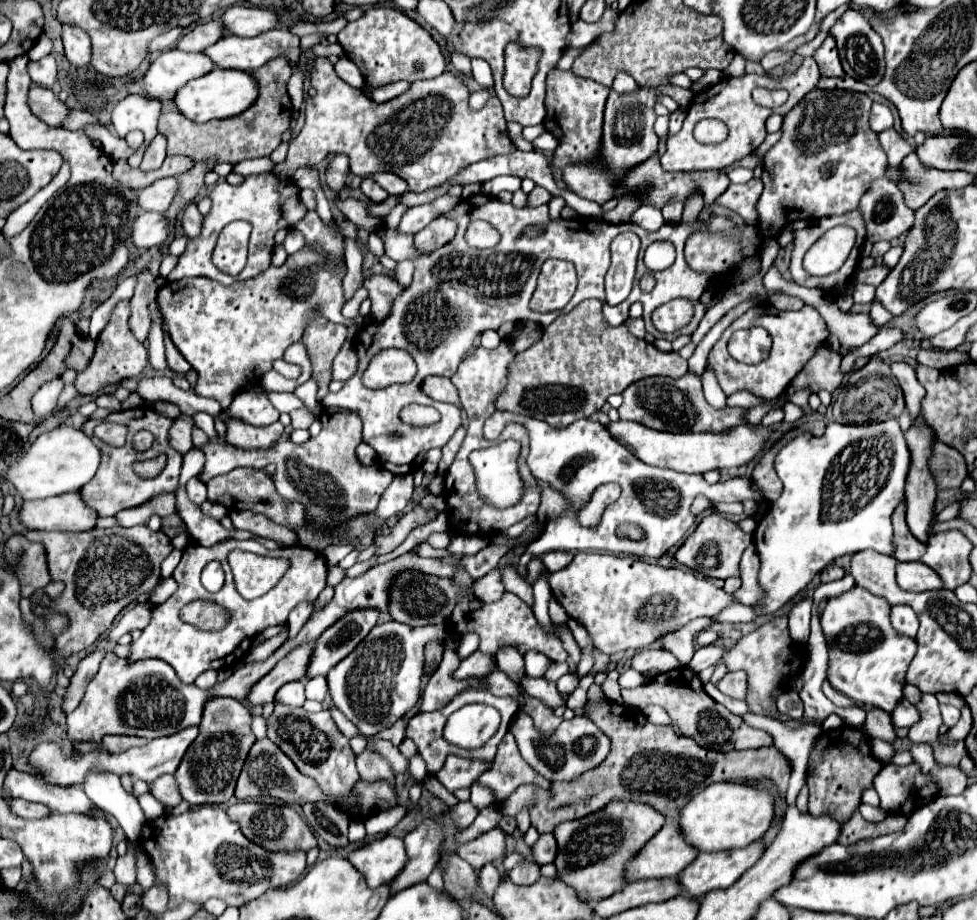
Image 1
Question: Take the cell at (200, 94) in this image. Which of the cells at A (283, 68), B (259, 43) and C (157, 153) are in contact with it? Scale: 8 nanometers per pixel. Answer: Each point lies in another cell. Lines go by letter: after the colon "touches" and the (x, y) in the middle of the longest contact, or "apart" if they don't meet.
A: touches (224, 117)
B: touches (233, 69)
C: apart

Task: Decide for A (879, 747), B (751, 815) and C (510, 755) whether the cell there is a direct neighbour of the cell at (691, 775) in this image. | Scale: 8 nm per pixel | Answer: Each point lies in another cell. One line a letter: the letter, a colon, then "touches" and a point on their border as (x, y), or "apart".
A: apart
B: touches (714, 783)
C: touches (532, 784)

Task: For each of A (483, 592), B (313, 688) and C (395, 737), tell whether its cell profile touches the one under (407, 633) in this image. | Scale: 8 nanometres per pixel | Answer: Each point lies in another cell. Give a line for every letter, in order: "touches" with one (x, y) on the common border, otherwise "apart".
A: apart
B: touches (327, 685)
C: touches (388, 727)

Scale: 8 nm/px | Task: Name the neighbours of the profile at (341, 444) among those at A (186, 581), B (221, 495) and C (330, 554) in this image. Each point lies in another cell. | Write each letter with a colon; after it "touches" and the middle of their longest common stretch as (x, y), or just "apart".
A: touches (311, 548)
B: touches (289, 504)
C: touches (329, 545)

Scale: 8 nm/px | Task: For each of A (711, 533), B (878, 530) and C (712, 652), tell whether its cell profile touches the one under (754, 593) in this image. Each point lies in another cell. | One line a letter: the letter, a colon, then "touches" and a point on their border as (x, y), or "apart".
A: touches (741, 559)
B: touches (758, 574)
C: apart

